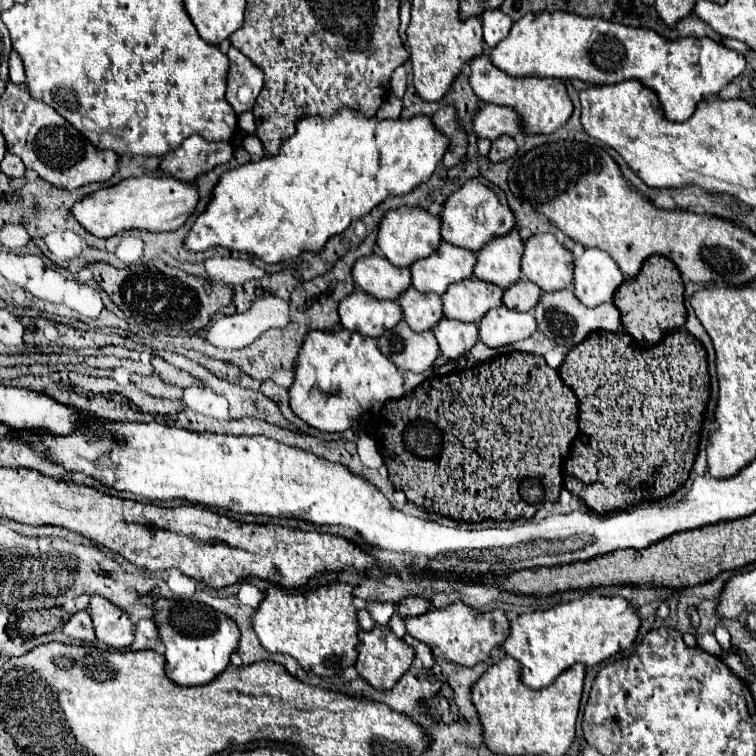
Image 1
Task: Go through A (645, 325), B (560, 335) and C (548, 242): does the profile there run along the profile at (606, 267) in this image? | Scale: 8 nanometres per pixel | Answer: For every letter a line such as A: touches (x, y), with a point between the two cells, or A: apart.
A: touches (615, 289)
B: touches (584, 304)
C: touches (571, 271)

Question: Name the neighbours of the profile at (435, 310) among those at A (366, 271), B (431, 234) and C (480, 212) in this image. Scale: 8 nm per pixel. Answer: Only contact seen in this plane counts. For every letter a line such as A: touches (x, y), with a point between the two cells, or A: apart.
A: touches (402, 291)
B: apart
C: apart

